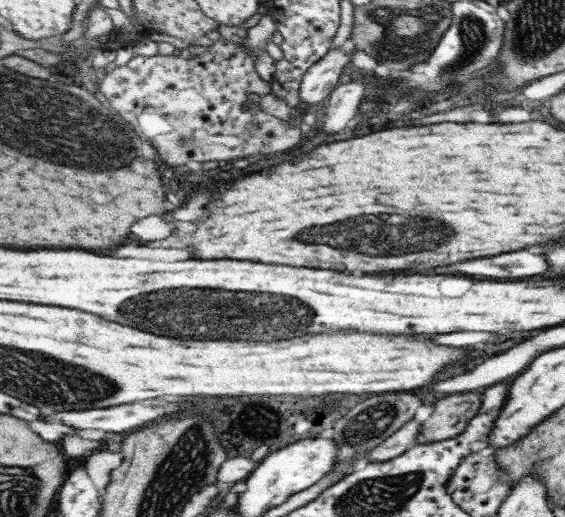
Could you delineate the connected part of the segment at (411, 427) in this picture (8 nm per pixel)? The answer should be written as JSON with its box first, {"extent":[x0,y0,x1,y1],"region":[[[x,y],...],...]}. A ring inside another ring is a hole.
{"extent":[366,420,422,463],"region":[[[415,420],[406,422],[398,432],[392,434],[391,438],[369,452],[366,463],[384,462],[406,454],[420,443],[422,436],[420,431],[422,431],[422,422],[419,423]]]}

